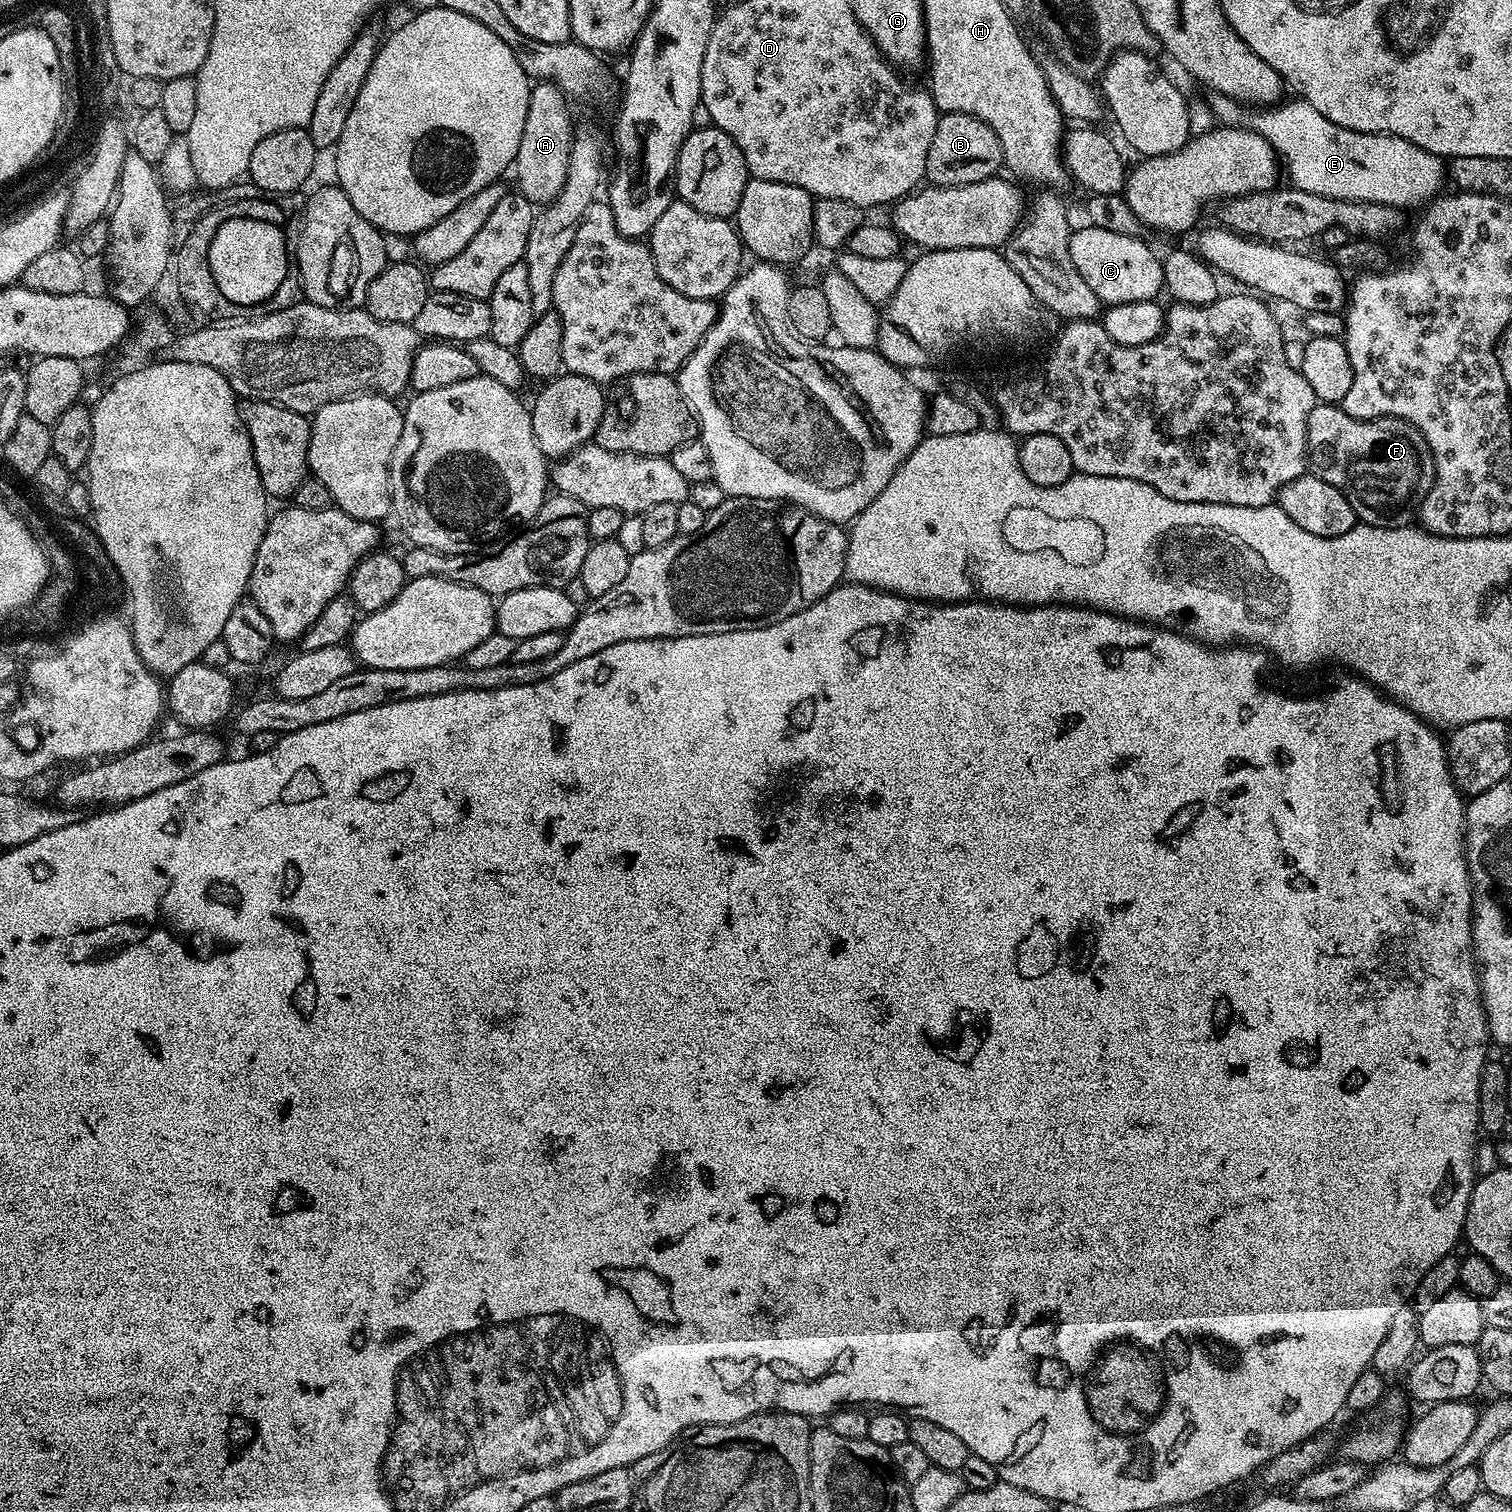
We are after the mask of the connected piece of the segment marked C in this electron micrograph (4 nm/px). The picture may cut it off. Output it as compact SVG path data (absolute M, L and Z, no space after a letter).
M1092 228L1083 236L1082 233L1073 231L1068 237L1070 258L1074 258L1074 266L1082 278L1086 278L1086 286L1098 294L1101 305L1111 306L1125 304L1126 302L1142 302L1143 300L1156 300L1159 292L1164 288L1164 265L1161 257L1152 253L1152 248L1146 241L1140 240L1139 235L1127 236L1114 234L1114 230Z

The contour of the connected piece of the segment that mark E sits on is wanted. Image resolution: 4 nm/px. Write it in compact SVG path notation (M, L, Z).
M1299 98L1257 112L1251 127L1268 139L1293 188L1334 200L1405 206L1431 201L1446 184L1445 161L1406 138L1343 128Z

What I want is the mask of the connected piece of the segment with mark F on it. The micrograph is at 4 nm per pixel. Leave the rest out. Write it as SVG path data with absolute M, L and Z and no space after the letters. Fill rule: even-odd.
M1320 402L1314 410L1310 410L1306 438L1311 471L1344 495L1359 523L1375 528L1406 528L1417 519L1420 504L1426 494L1430 494L1436 481L1436 460L1424 436L1410 422L1397 416L1355 420L1344 412L1343 407Z

